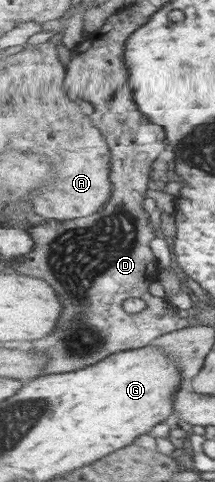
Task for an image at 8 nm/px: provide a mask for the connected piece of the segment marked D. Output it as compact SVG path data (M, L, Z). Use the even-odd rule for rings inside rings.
M115 199L107 201L99 214L83 220L53 220L49 226L39 228L35 225L33 238L37 244L31 260L19 266L23 266L25 275L53 284L65 306L57 330L33 342L35 350L48 354L49 358L41 375L75 372L115 353L150 346L164 334L191 326L191 317L181 318L178 308L166 298L155 298L149 292L151 284L159 281L161 270L149 248L151 240L139 240L139 216L127 212L123 204L115 204ZM127 298L141 298L147 307L137 314L127 314L123 310Z

